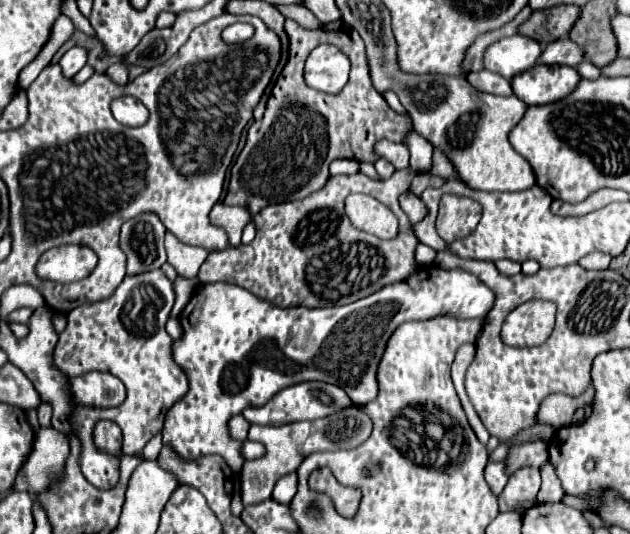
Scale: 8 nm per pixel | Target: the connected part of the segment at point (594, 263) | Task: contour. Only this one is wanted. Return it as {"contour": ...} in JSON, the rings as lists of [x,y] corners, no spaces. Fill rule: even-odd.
{"contour":[[[589,254],[579,260],[579,264],[585,270],[605,270],[609,268],[609,262],[611,262],[611,256],[605,256],[605,254]]]}

